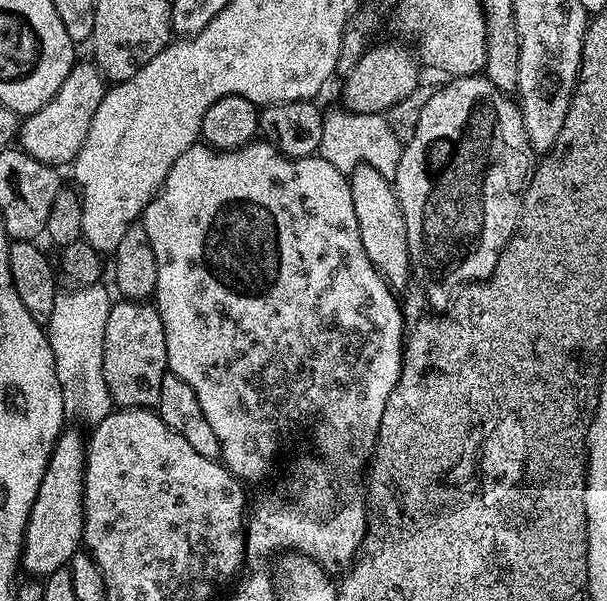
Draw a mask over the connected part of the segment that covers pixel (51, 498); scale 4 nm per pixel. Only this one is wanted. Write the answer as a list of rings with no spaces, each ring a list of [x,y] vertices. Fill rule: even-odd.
[[[63,428],[62,434],[54,442],[54,449],[48,455],[46,470],[38,482],[36,499],[30,503],[28,523],[24,527],[24,544],[22,547],[21,568],[30,572],[34,579],[45,579],[57,569],[65,569],[70,564],[72,555],[79,552],[82,545],[82,504],[84,503],[84,479],[86,478],[86,442],[76,430]]]

